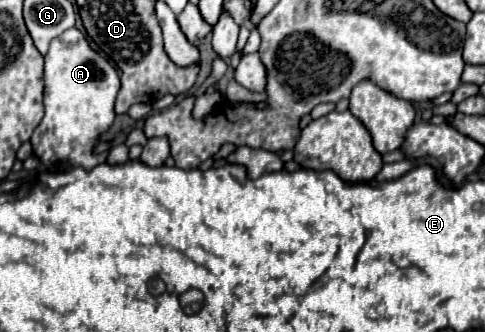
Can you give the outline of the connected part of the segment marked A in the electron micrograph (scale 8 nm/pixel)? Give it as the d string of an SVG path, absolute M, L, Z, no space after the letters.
M70 28L56 36L44 56L44 118L30 138L34 156L46 168L58 166L58 162L70 162L70 166L82 168L102 164L102 160L94 156L94 146L116 118L114 100L118 90L118 70L88 44L78 28Z

